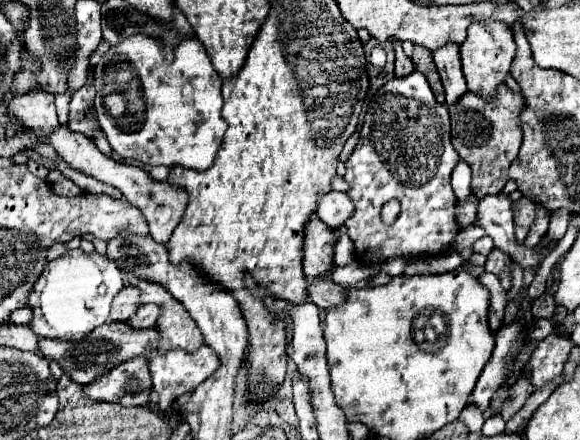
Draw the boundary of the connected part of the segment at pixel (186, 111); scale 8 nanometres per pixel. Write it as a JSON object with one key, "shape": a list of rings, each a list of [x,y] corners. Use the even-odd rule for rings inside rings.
{"shape":[[[132,35],[124,41],[120,41],[116,47],[110,47],[110,51],[102,57],[100,65],[96,67],[96,113],[98,113],[98,123],[102,131],[106,133],[106,139],[110,147],[124,159],[136,159],[144,165],[164,165],[164,167],[186,167],[194,171],[206,171],[226,133],[226,121],[222,119],[222,81],[218,73],[214,71],[210,57],[204,49],[204,45],[198,39],[186,39],[178,47],[174,47],[174,61],[166,63],[162,59],[164,53],[164,43],[146,35]],[[122,63],[130,63],[136,69],[136,77],[140,79],[140,107],[134,113],[126,113],[124,117],[112,117],[110,109],[104,103],[104,91],[102,91],[102,75],[110,69],[120,67]]]}

